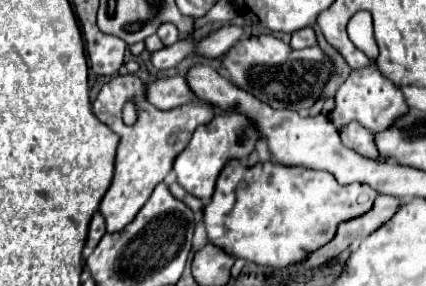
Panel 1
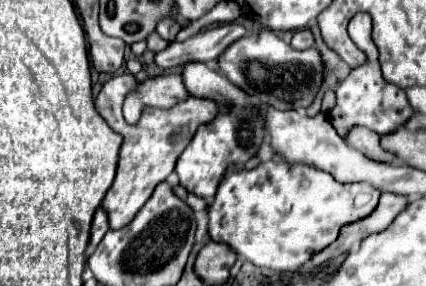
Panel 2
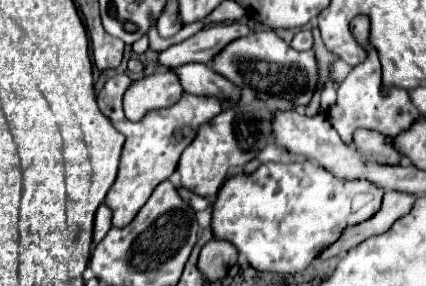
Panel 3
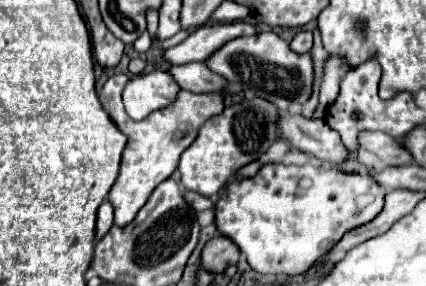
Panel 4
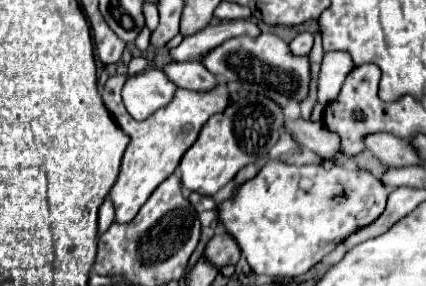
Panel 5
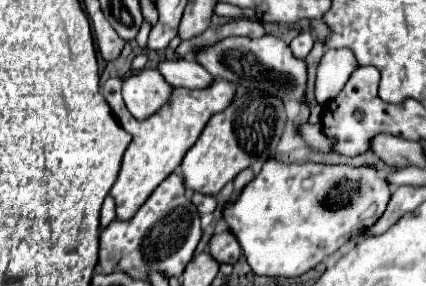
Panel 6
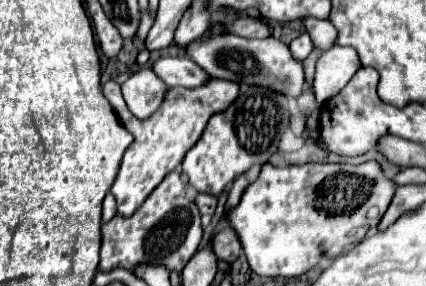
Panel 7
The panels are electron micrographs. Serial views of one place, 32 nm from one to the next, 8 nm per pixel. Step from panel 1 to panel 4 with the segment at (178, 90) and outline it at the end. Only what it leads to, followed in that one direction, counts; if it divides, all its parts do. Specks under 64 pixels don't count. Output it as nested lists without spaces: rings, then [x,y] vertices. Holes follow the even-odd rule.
[[[152,70],[148,74],[130,78],[122,92],[122,98],[128,116],[132,120],[144,120],[154,110],[172,104],[172,100],[176,100],[178,90],[180,86],[168,72]]]

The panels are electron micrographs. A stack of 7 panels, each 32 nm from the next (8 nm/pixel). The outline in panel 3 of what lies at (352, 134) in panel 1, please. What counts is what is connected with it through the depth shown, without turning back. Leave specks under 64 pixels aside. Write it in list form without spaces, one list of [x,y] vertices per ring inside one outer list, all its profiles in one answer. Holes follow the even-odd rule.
[[[356,130],[354,146],[362,152],[374,154],[382,164],[400,164],[402,160],[406,162],[406,156],[400,154],[392,144],[390,138],[386,138],[380,132],[374,130]]]

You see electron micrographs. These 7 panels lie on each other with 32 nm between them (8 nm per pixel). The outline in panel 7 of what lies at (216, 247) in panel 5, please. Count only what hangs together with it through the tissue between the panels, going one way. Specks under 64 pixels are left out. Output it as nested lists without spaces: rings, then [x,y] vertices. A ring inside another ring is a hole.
[[[226,226],[222,232],[218,232],[214,236],[214,254],[220,260],[232,264],[240,256],[240,252],[242,252],[242,244],[240,244],[236,232],[232,230],[232,226]]]

